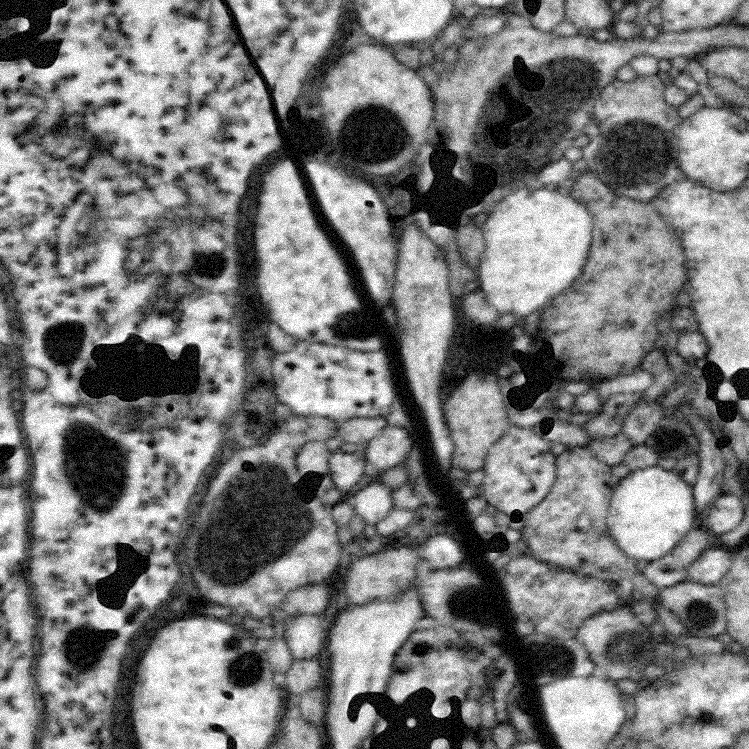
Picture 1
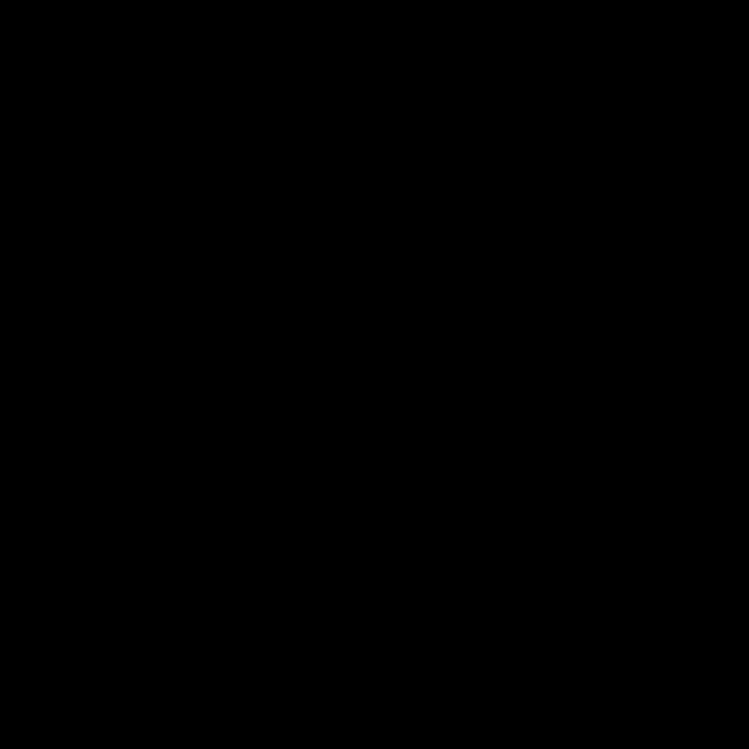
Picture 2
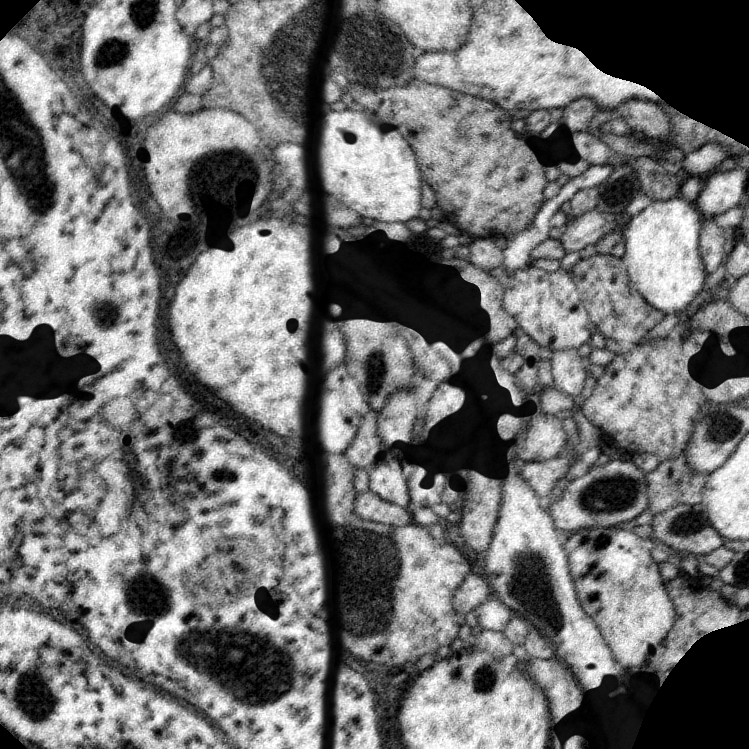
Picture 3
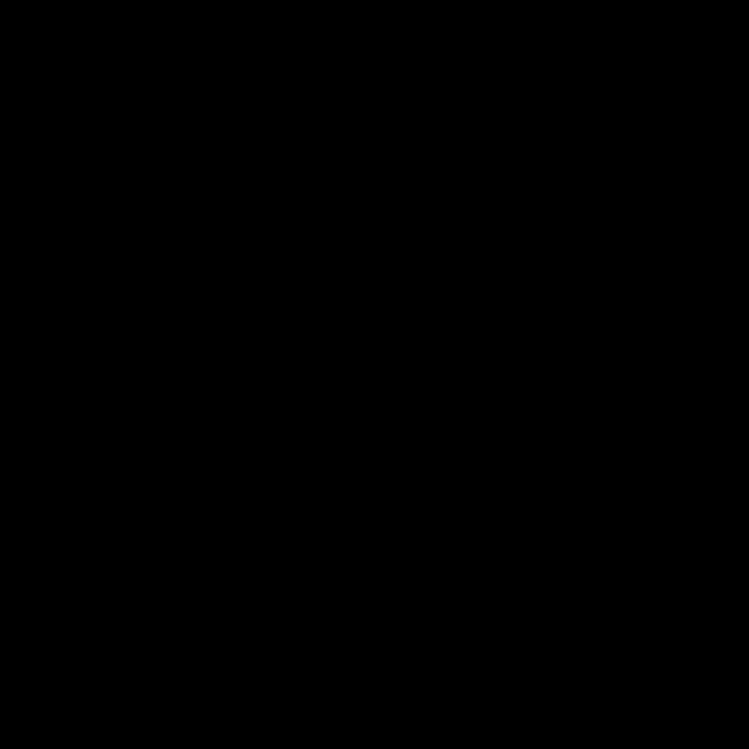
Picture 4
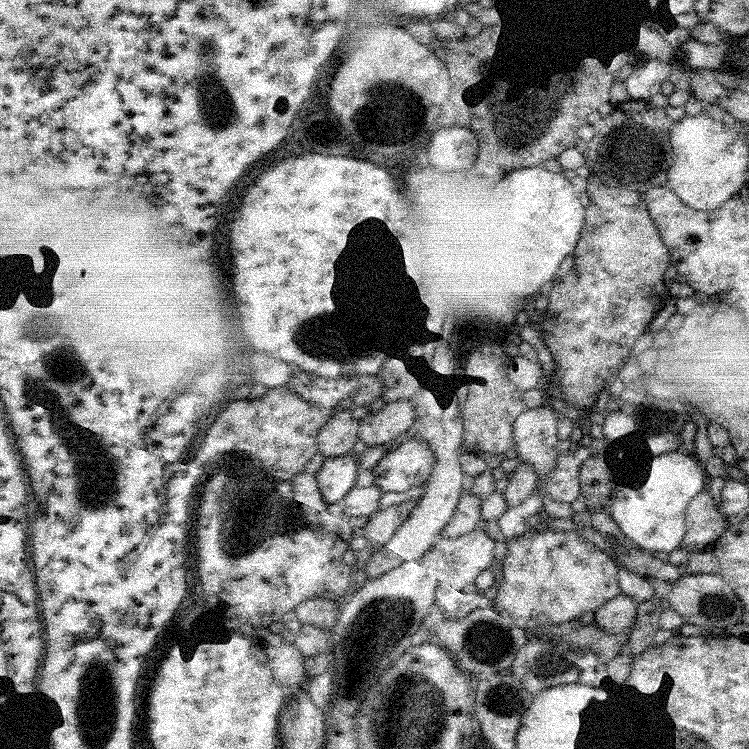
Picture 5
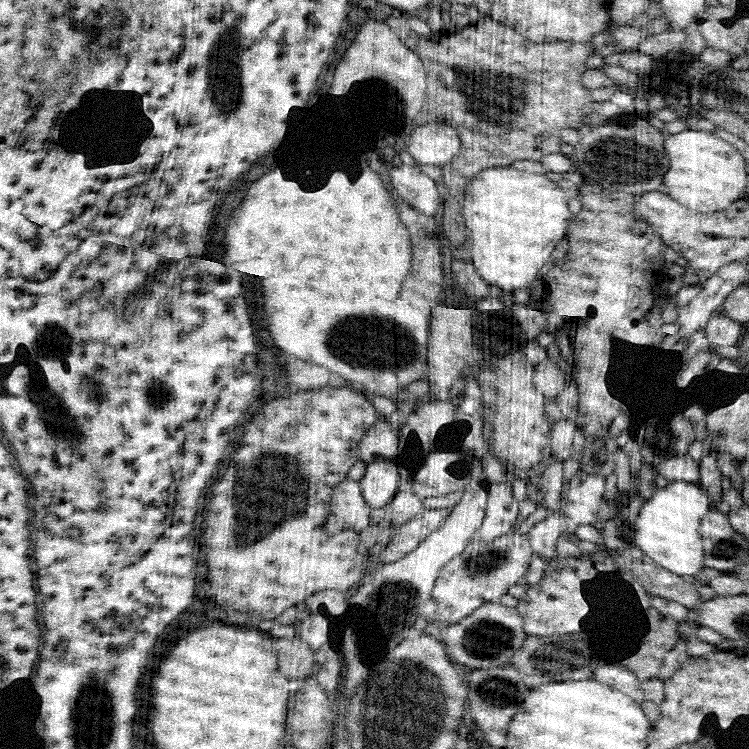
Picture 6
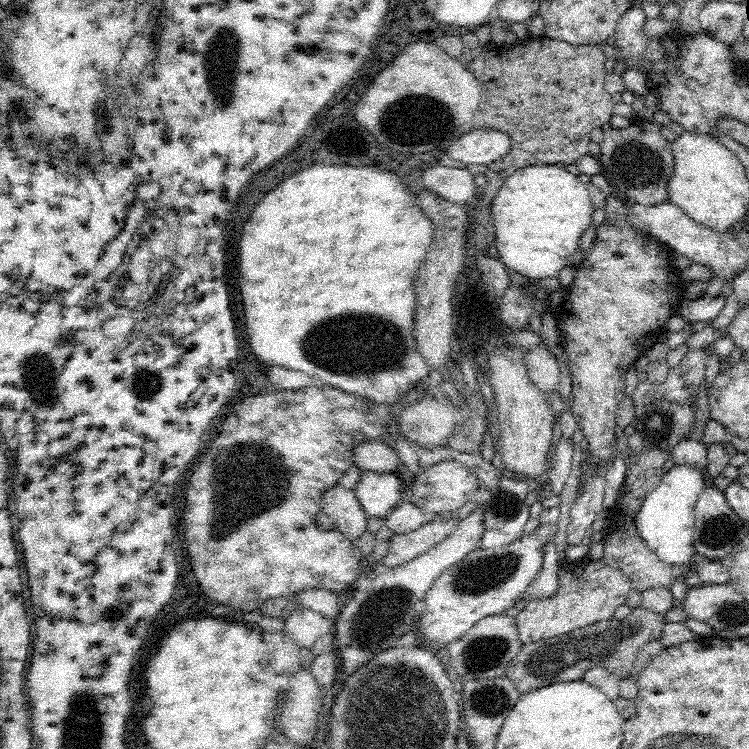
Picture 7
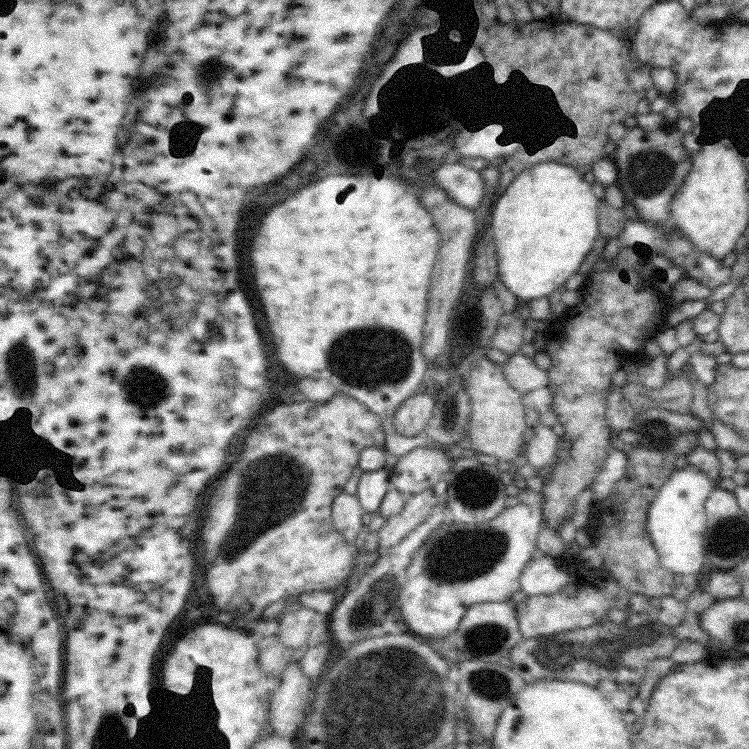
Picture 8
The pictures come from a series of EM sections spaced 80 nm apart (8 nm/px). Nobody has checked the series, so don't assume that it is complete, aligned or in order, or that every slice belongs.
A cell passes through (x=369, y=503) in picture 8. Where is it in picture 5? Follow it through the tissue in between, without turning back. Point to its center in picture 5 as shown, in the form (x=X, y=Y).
(x=336, y=475)

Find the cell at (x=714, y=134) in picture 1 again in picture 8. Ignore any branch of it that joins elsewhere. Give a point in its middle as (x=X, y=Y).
(x=713, y=206)

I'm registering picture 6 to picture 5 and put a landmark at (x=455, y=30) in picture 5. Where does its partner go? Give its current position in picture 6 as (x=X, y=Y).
(x=428, y=31)

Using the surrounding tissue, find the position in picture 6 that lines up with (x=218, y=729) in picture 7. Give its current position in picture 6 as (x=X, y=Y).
(x=232, y=735)

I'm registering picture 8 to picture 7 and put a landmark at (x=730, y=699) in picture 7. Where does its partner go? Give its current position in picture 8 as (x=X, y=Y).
(x=738, y=719)

